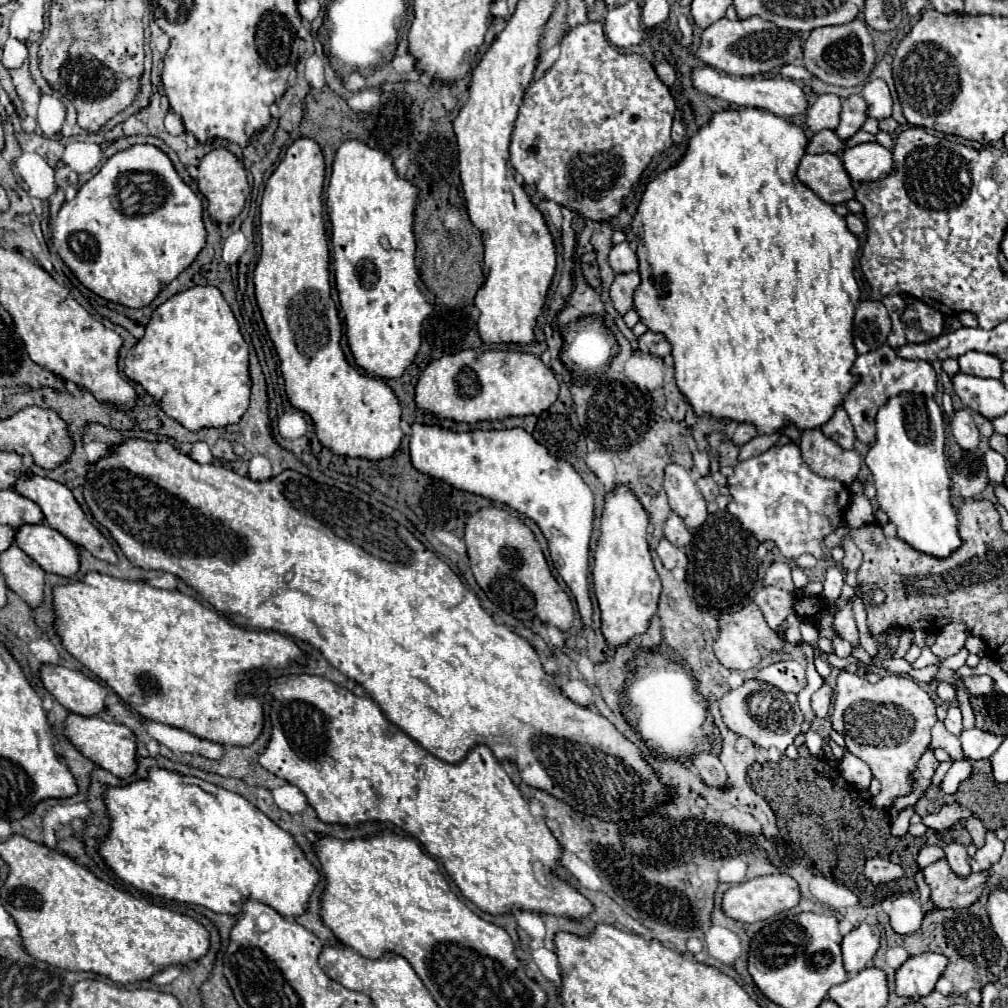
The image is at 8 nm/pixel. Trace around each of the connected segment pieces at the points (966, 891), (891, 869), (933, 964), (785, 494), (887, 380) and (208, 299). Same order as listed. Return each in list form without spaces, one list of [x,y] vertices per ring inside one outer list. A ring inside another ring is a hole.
[[[940,860],[924,868],[924,880],[930,886],[932,902],[942,910],[960,910],[972,906],[984,890],[988,874],[970,874],[968,878],[958,878],[946,860]]]
[[[880,857],[870,858],[864,866],[864,876],[874,884],[898,880],[903,876],[903,869],[899,864]]]
[[[924,952],[920,956],[908,958],[896,970],[896,994],[906,998],[928,996],[942,976],[946,962],[946,956],[934,952]]]
[[[786,444],[782,448],[770,448],[760,456],[754,456],[746,462],[740,462],[734,468],[732,484],[730,484],[730,496],[736,504],[728,504],[728,512],[740,520],[744,530],[748,530],[758,542],[774,542],[778,550],[788,558],[794,560],[802,554],[812,554],[816,558],[822,558],[820,552],[820,540],[834,532],[844,518],[844,508],[840,506],[840,494],[846,492],[846,486],[838,480],[828,480],[816,476],[802,460],[800,448],[796,444]]]
[[[884,344],[884,346],[880,346],[872,352],[860,354],[854,362],[852,372],[860,374],[862,382],[856,384],[852,388],[852,392],[848,394],[848,398],[844,400],[844,410],[848,412],[848,416],[854,424],[856,438],[862,444],[868,444],[868,446],[872,444],[872,440],[876,440],[874,418],[876,418],[876,412],[878,412],[880,404],[884,404],[884,400],[888,400],[892,396],[898,396],[898,394],[904,394],[904,392],[924,394],[924,396],[932,398],[938,389],[936,372],[932,370],[929,362],[926,362],[926,360],[900,360],[900,356],[896,356],[896,350],[888,344]]]
[[[196,286],[160,304],[146,324],[144,336],[136,342],[132,352],[126,354],[124,374],[138,382],[158,406],[188,430],[222,428],[236,424],[250,402],[250,374],[248,374],[248,346],[240,334],[240,326],[214,286]]]

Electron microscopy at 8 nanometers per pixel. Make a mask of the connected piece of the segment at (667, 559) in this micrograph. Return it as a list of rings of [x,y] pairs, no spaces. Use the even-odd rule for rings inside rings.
[[[662,538],[660,544],[656,546],[656,554],[658,554],[658,558],[662,560],[664,568],[668,568],[668,570],[678,568],[678,566],[684,568],[684,566],[688,564],[684,550],[678,548],[678,546],[674,546],[674,544],[670,544],[666,538]]]

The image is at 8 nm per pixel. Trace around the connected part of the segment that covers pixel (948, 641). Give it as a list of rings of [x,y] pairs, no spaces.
[[[948,624],[940,630],[936,642],[932,644],[932,652],[942,660],[950,658],[962,650],[966,636],[968,636],[968,630],[964,624]]]

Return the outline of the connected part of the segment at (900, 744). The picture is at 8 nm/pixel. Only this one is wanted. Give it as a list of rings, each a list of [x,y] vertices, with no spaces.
[[[840,670],[836,678],[836,700],[832,708],[832,728],[844,736],[846,740],[846,750],[858,758],[862,758],[876,780],[880,780],[882,790],[878,796],[872,798],[872,804],[876,808],[888,810],[896,798],[908,796],[912,792],[912,772],[920,760],[920,756],[926,752],[930,746],[930,730],[936,724],[936,702],[934,698],[922,690],[914,680],[900,676],[900,674],[888,674],[876,684],[860,678],[858,674]]]

